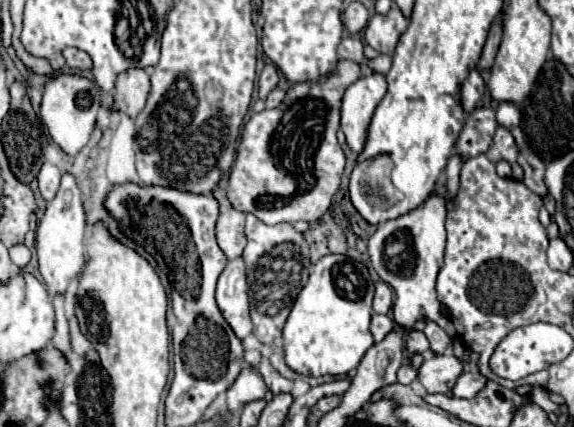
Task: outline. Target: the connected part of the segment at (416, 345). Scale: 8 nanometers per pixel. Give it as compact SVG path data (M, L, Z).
M410 330L408 336L406 336L406 348L408 348L410 354L414 354L414 352L426 352L430 348L430 344L428 344L424 332Z

